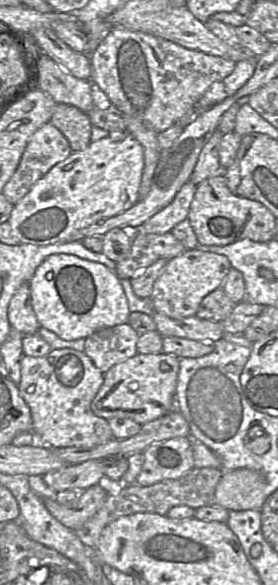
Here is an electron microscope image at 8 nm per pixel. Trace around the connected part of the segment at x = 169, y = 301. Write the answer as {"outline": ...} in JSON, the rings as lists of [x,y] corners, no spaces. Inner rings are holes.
{"outline":[[[186,249],[182,254],[167,261],[159,277],[155,280],[149,301],[154,311],[173,319],[194,316],[203,298],[221,288],[231,269],[229,259],[214,252]]]}

